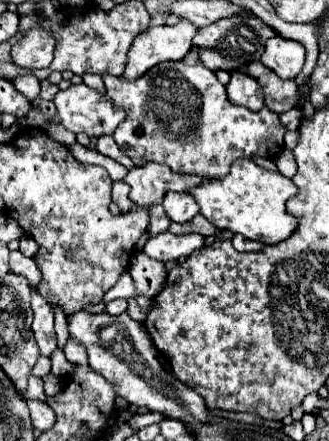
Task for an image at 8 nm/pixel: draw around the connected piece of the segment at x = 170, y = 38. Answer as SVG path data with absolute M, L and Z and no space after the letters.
M180 18L176 26L154 26L142 32L128 52L128 64L122 76L134 80L160 62L182 60L192 48L196 32L198 26L184 18Z

